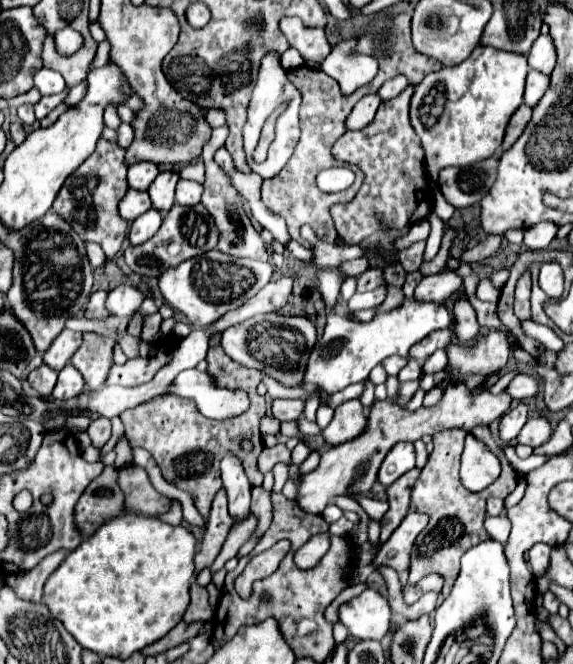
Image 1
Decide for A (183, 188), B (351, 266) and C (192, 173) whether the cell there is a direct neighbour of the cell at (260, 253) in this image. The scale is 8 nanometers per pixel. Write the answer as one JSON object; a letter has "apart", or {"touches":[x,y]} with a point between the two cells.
{"A":{"touches":[202,193]},"B":"apart","C":{"touches":[205,172]}}

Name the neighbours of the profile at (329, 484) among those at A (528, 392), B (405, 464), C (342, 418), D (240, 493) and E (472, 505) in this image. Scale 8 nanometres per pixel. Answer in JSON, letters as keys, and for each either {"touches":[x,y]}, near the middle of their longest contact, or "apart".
{"A":{"touches":[510,394]},"B":{"touches":[387,454]},"C":{"touches":[353,437]},"D":"apart","E":{"touches":[461,427]}}

